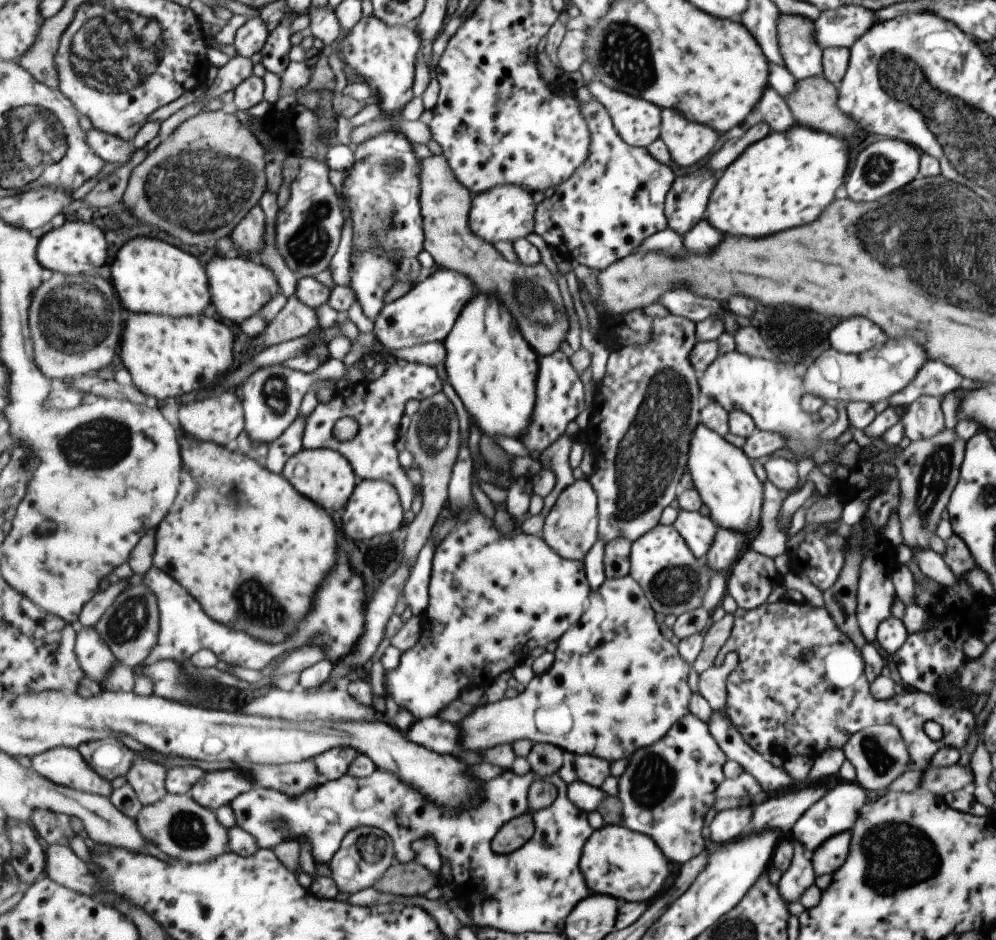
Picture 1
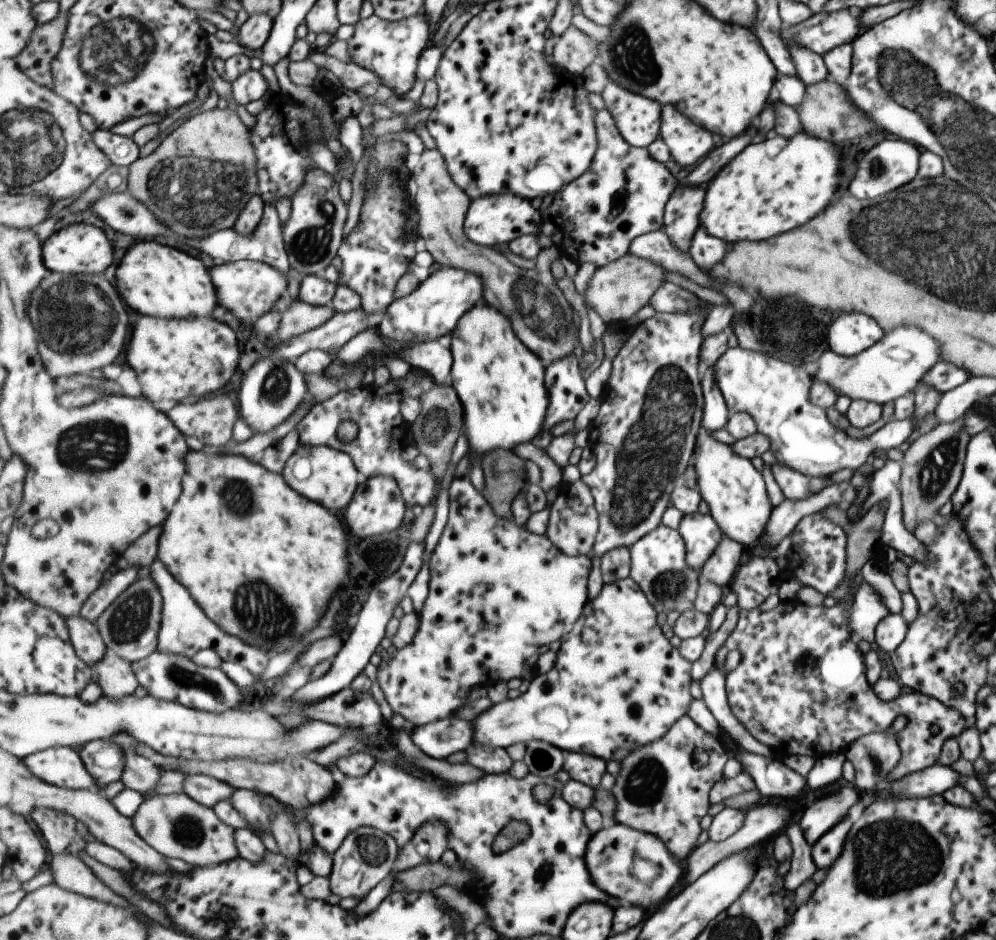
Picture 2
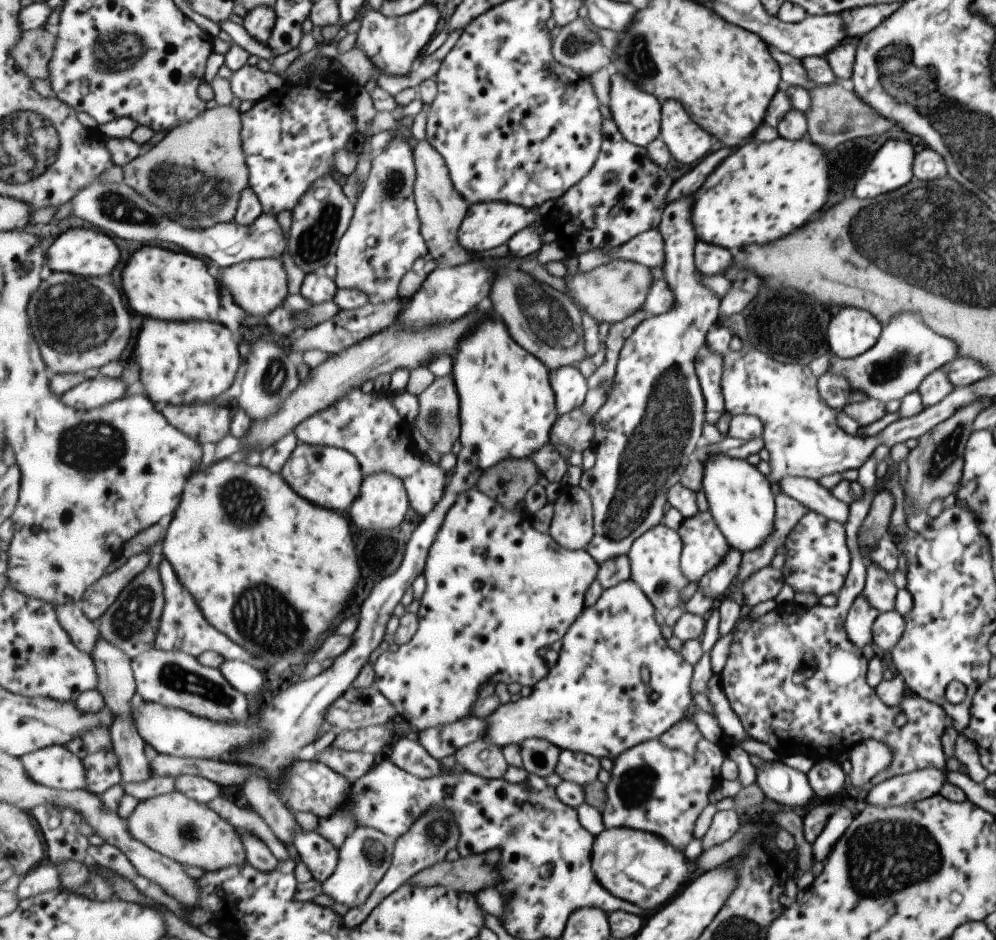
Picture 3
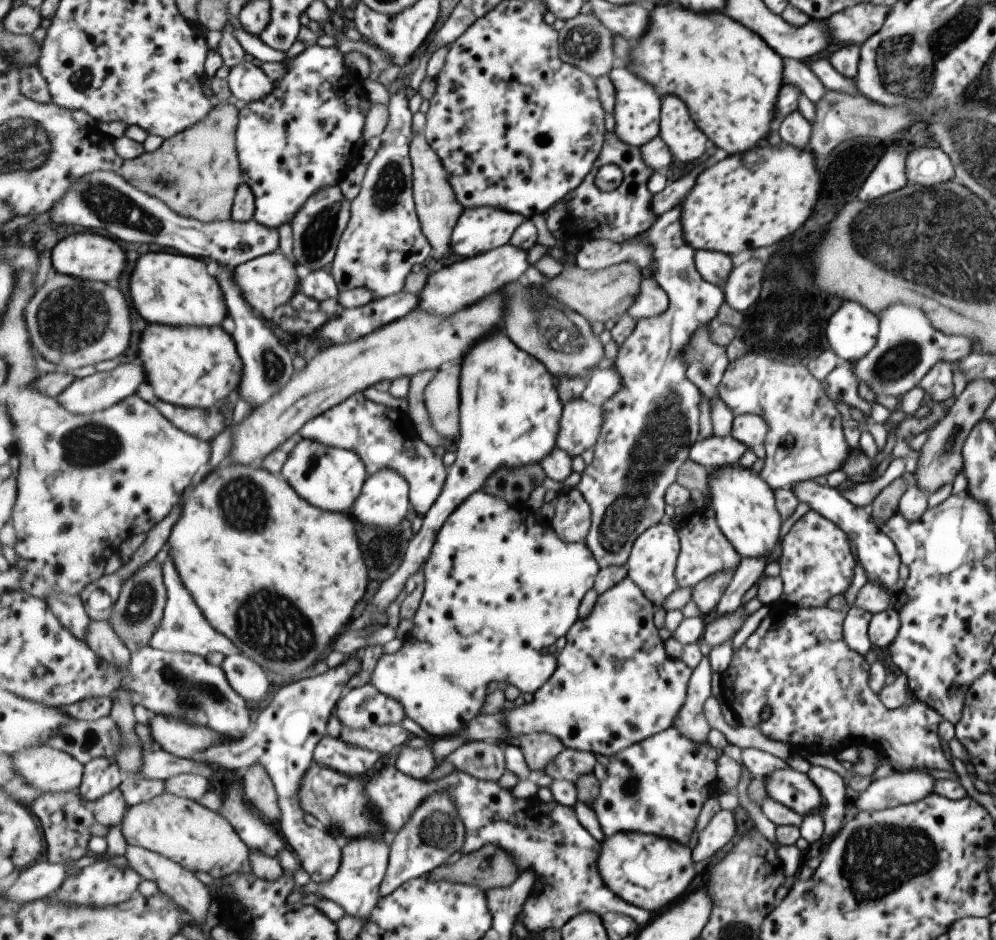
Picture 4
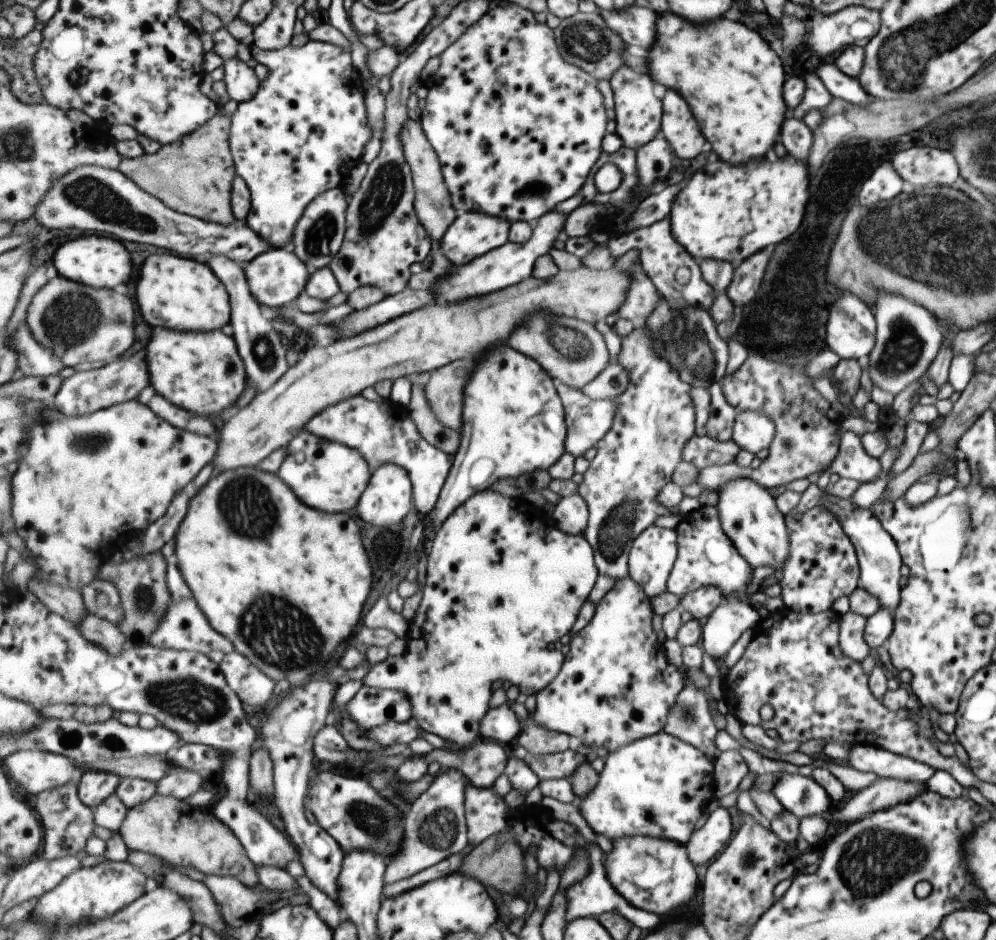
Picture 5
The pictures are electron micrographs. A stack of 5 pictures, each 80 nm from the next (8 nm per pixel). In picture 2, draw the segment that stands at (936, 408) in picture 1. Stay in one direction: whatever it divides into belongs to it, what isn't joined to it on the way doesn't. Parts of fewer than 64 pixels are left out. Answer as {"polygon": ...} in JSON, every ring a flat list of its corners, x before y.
{"polygon":[[919,382,914,389,914,402,913,416,910,420,913,420,913,430,911,430,911,436,909,441,915,441,917,436,921,437,921,434,927,434,931,428,935,428,938,422,935,420,935,406,941,399,941,392,937,392,933,386,929,384,923,384]]}

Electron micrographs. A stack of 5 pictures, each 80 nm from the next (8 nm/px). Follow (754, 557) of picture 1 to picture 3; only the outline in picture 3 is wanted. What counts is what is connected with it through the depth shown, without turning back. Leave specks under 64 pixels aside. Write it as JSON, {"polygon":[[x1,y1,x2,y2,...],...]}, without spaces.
{"polygon":[[770,565,751,574,751,580,743,584,742,594,745,604,753,607,770,598,774,598,783,587,784,580,780,570,771,568]]}

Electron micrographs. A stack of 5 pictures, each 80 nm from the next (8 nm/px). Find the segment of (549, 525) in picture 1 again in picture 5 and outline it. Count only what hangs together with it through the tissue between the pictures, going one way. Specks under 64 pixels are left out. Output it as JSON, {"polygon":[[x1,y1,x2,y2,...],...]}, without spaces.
{"polygon":[[581,494,562,498,556,504,552,522,566,534,584,534,589,525,588,504]]}

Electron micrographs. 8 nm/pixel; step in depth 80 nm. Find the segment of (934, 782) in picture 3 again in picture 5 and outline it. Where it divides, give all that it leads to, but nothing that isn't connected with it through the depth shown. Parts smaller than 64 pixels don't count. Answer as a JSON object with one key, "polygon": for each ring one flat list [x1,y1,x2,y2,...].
{"polygon":[[877,778,869,786,859,790,841,808,836,806,831,810,831,823,847,822,851,824,865,814,881,811,897,804,911,801,914,797,926,791,925,783,895,780,895,778]]}

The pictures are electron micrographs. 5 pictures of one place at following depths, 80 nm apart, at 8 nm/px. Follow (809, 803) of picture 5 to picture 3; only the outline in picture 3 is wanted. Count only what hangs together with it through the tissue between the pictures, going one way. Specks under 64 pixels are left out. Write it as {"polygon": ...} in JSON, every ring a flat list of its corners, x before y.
{"polygon":[[781,759,761,762,755,773,755,783,764,797,782,806,801,808,816,797,805,774,786,766]]}

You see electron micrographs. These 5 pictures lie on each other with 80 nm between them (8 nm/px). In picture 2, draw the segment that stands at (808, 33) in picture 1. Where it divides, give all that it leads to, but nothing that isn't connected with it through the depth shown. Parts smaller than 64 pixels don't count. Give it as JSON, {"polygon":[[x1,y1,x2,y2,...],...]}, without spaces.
{"polygon":[[789,44,786,48,791,56,791,62,795,66,795,77,804,85,809,86,815,82,821,82,827,77,825,64,821,56,809,52,803,46]]}

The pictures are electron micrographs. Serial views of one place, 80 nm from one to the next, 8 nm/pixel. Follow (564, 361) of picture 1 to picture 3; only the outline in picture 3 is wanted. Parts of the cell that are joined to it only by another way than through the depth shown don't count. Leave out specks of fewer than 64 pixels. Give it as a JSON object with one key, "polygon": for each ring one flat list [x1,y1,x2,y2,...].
{"polygon":[[567,366,555,372,551,371,551,381,555,393,558,394,557,405,560,416,573,412,573,408,585,404,590,387,588,379,579,372,578,368]]}

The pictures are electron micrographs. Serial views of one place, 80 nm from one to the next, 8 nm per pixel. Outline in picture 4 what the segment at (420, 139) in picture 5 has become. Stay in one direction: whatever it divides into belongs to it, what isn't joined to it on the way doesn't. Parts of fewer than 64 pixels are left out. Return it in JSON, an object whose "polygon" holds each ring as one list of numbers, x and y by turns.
{"polygon":[[423,132,414,135,410,145,410,157,414,166,416,211,419,220,422,221,423,232,426,233,426,237,434,248,435,259,437,261,443,260,443,258,449,258,449,255,454,252,452,237,466,208,459,202,458,196,455,194,455,189,450,181,450,174,447,172,446,165,443,164,442,157,438,155,438,152,435,152]]}

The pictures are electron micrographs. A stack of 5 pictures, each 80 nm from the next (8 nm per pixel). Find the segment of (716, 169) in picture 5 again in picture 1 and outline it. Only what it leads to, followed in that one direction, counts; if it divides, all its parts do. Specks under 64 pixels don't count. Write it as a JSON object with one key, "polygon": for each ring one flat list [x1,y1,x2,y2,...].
{"polygon":[[795,123,785,132,770,131,726,168,711,196,707,218,723,234,763,238,813,222,833,200,847,170,847,142]]}

